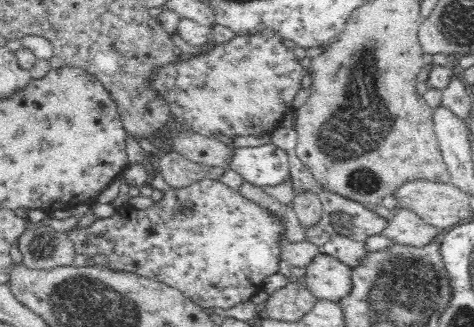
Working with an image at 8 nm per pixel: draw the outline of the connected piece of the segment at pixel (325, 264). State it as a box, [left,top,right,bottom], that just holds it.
[304,255,352,303]

